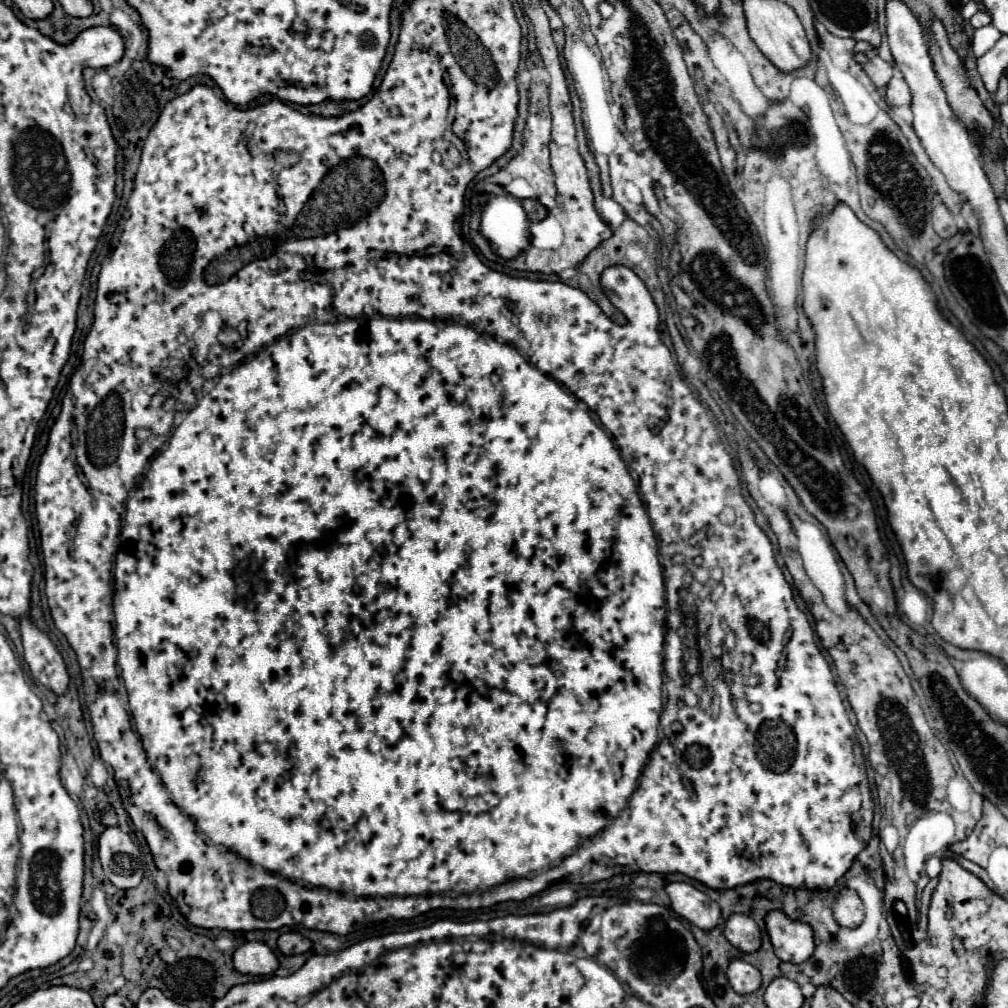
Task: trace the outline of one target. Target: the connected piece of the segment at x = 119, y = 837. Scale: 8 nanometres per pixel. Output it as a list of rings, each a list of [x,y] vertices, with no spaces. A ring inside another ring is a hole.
[[[108,827],[98,841],[98,853],[106,877],[118,889],[132,889],[142,881],[142,869],[138,869],[139,848],[132,843],[128,833],[118,827]]]

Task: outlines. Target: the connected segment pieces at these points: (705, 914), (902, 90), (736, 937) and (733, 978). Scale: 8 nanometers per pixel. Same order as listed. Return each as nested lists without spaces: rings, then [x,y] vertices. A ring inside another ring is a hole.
[[[668,883],[666,893],[670,895],[672,909],[692,925],[700,929],[714,929],[714,925],[720,923],[718,903],[690,883]]]
[[[898,71],[894,73],[894,77],[890,79],[890,83],[888,83],[888,87],[886,87],[886,101],[888,101],[888,105],[892,105],[892,107],[900,107],[900,105],[906,105],[906,107],[908,107],[910,101],[912,101],[910,89],[908,89],[904,77],[902,77]]]
[[[734,913],[724,923],[724,935],[736,949],[740,949],[744,953],[754,953],[762,945],[760,927],[754,923],[754,919],[740,915],[740,913]]]
[[[734,959],[728,965],[726,975],[728,975],[728,981],[730,981],[732,989],[740,995],[750,995],[756,989],[760,989],[760,985],[762,985],[760,971],[754,965],[750,965],[746,961],[740,961],[740,959]]]

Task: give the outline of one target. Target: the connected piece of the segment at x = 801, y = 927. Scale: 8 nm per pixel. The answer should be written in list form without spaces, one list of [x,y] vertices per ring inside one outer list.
[[[770,911],[766,917],[768,935],[774,945],[774,953],[780,961],[802,963],[814,953],[814,935],[810,925],[792,921],[780,911]]]

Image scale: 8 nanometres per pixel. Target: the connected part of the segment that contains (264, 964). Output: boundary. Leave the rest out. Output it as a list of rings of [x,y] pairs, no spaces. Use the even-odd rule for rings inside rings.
[[[250,941],[234,951],[234,969],[244,975],[268,977],[278,969],[278,959],[266,943]]]

